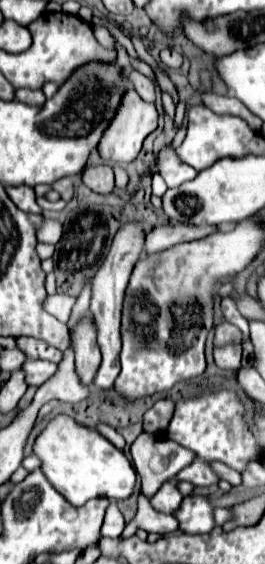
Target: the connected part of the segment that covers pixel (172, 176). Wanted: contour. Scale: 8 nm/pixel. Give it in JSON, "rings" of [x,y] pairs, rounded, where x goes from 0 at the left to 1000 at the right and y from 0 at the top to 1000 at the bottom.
{"rings":[[[619,254],[611,264],[589,271],[589,307],[626,321],[634,335],[679,332],[687,324],[702,324],[747,310],[732,296],[717,296],[664,275],[664,268],[642,254]]]}

